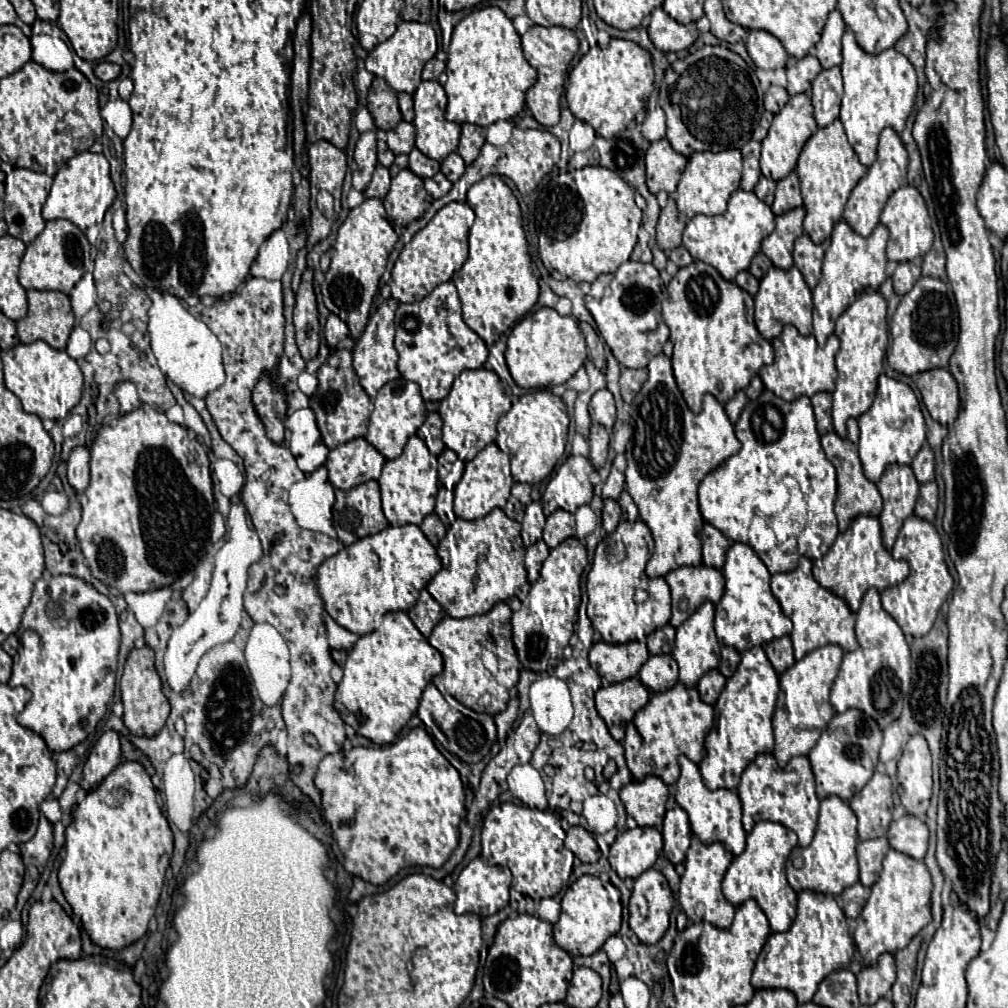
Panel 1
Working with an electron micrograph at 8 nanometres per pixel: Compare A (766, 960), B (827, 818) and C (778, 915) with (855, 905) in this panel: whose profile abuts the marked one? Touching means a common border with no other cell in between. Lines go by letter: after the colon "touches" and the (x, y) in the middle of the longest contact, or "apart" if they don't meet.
A: touches (842, 909)
B: touches (846, 888)
C: apart

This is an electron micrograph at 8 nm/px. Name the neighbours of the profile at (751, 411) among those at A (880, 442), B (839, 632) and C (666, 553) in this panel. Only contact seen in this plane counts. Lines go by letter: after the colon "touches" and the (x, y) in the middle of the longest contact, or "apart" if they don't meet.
A: apart
B: touches (796, 565)
C: touches (714, 470)

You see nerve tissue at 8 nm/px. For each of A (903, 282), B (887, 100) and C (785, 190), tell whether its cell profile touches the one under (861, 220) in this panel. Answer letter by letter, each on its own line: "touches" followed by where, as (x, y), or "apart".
A: apart
B: touches (878, 141)
C: apart

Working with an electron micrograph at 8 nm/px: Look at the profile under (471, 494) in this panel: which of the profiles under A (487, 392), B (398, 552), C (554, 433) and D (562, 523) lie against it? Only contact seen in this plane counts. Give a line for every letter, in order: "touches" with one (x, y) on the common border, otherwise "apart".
A: touches (478, 452)
B: apart
C: touches (509, 466)
D: apart

